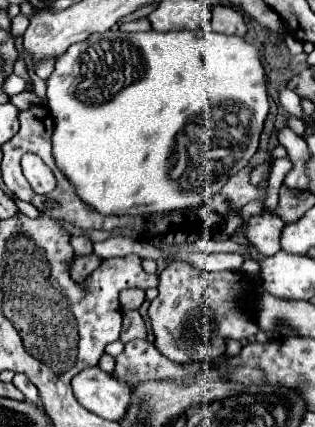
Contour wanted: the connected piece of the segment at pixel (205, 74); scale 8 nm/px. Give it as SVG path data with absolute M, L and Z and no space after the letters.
M197 28L197 30L183 30L183 32L113 32L107 30L103 34L91 34L87 40L69 46L69 50L57 58L55 70L51 78L47 80L47 106L51 116L55 118L53 128L53 158L57 168L65 174L65 178L75 186L75 194L81 202L85 202L89 208L97 210L99 214L109 216L147 216L147 214L165 214L173 210L185 210L191 206L203 206L213 194L221 192L221 188L229 182L231 176L235 176L239 170L243 170L251 156L259 148L259 134L263 130L265 116L269 112L269 100L267 100L267 82L265 82L265 70L259 60L259 52L255 46L245 42L237 36L221 36L213 30Z

